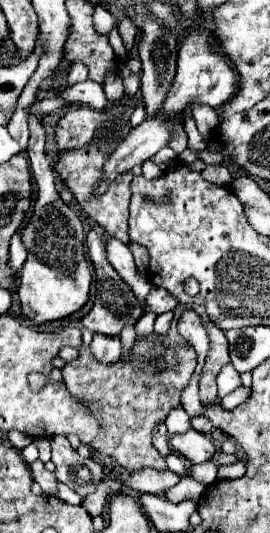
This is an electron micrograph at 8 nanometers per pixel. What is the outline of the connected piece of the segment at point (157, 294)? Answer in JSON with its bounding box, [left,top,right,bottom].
[147,286,179,314]

